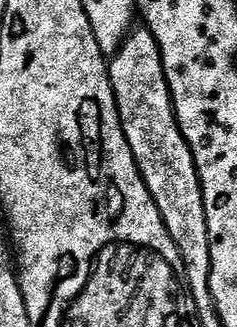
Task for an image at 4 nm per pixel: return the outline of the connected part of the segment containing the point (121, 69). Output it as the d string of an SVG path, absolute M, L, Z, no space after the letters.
M135 28L126 35L119 43L119 49L110 55L107 77L110 78L115 93L119 124L123 127L123 135L133 152L135 162L140 167L139 174L157 204L179 255L183 257L181 270L185 275L185 285L200 307L208 307L211 257L199 173L195 170L191 149L187 147L175 119L161 52L150 30Z

